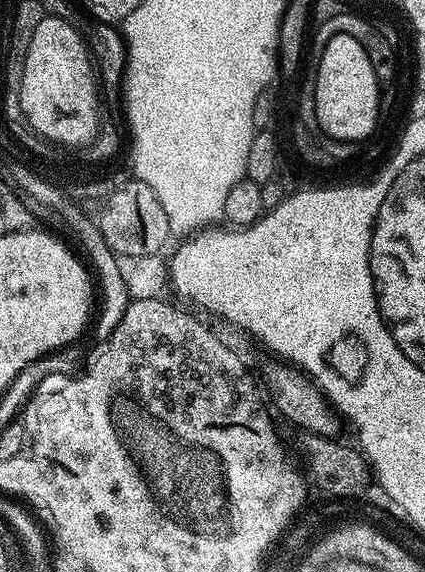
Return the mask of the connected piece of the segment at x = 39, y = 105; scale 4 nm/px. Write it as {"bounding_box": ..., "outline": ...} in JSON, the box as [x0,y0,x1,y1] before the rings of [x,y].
{"bounding_box":[20,16,100,142],"outline":[[[45,16],[36,24],[36,31],[32,34],[32,41],[28,45],[24,59],[23,81],[20,88],[26,113],[30,114],[31,121],[38,129],[62,141],[78,142],[85,141],[94,132],[94,113],[100,109],[98,102],[100,89],[96,84],[90,53],[83,52],[82,45],[79,45],[83,34],[74,30],[69,23],[65,17]]]}

